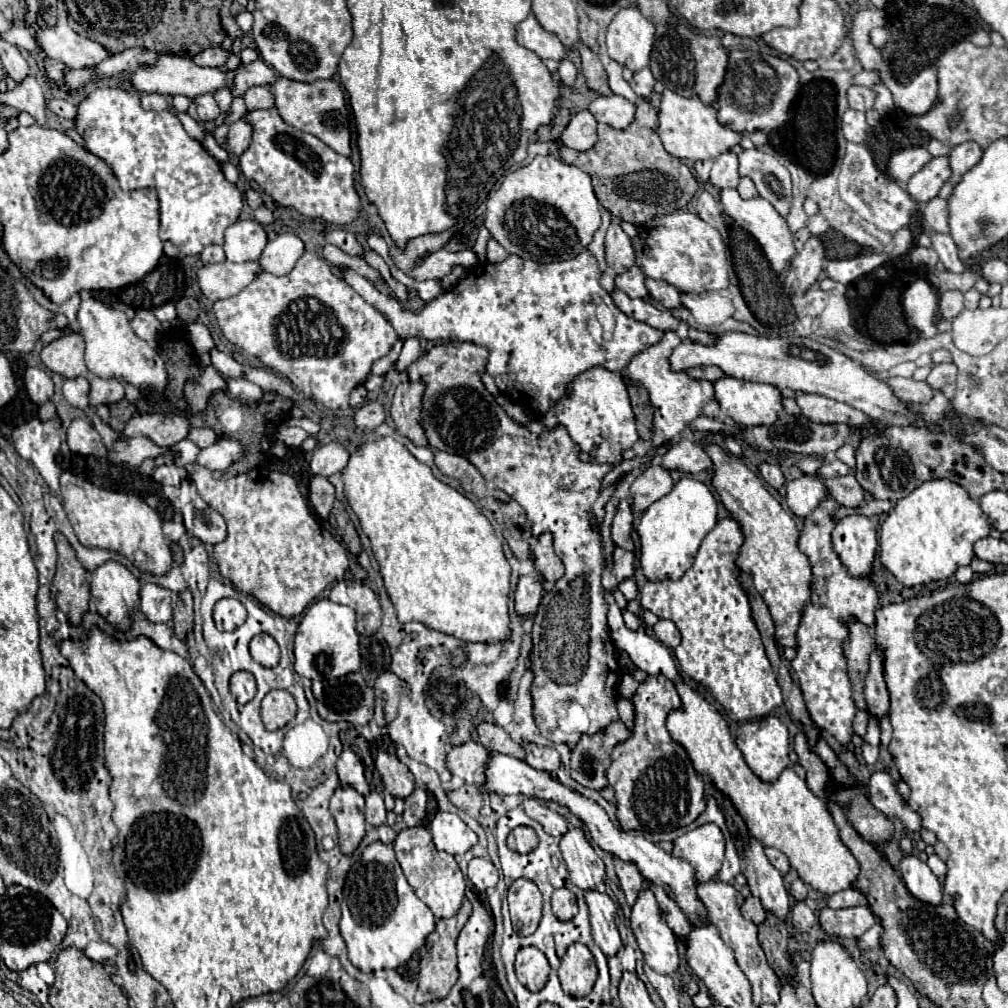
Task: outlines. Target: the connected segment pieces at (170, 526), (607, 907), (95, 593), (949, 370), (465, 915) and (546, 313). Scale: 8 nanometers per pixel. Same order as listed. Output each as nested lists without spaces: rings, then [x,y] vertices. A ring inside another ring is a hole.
[[[174,520],[165,521],[162,526],[165,539],[168,541],[177,541],[186,532],[182,522],[175,522]]]
[[[585,893],[585,903],[589,907],[589,917],[591,917],[591,935],[593,941],[601,947],[601,951],[607,957],[617,955],[621,949],[621,937],[615,925],[615,903],[607,893]]]
[[[105,561],[91,573],[91,599],[97,611],[121,631],[131,625],[131,609],[139,603],[141,583],[119,561]]]
[[[939,363],[939,365],[933,365],[933,369],[931,369],[929,377],[927,377],[927,383],[933,389],[943,389],[945,385],[955,383],[955,379],[957,379],[955,363]]]
[[[465,899],[459,913],[449,917],[449,919],[439,919],[435,925],[435,931],[427,937],[425,953],[421,955],[421,973],[419,973],[419,989],[415,993],[415,1003],[427,1003],[427,1001],[437,1001],[443,999],[451,987],[455,985],[459,973],[457,973],[457,953],[455,953],[455,941],[467,919],[471,917],[471,903]]]
[[[583,251],[577,257],[569,261],[561,261],[561,263],[535,263],[535,261],[523,261],[521,257],[509,255],[503,263],[497,263],[497,265],[483,263],[483,265],[473,267],[467,273],[467,277],[453,287],[453,295],[449,289],[441,293],[437,299],[433,299],[431,303],[427,303],[421,313],[413,313],[407,305],[397,301],[395,297],[377,291],[371,281],[357,275],[355,271],[351,269],[343,271],[343,279],[369,305],[373,305],[383,315],[387,315],[387,319],[393,323],[401,341],[407,341],[411,337],[417,337],[417,339],[425,337],[429,341],[439,341],[439,339],[471,341],[471,343],[487,347],[489,349],[487,373],[495,379],[497,387],[503,393],[507,395],[511,393],[515,403],[523,405],[531,415],[547,413],[547,409],[551,409],[551,405],[555,405],[555,401],[559,401],[559,397],[565,393],[565,385],[567,381],[571,381],[571,377],[595,365],[603,365],[611,371],[623,371],[637,353],[659,343],[663,337],[663,331],[647,323],[637,323],[633,317],[619,311],[611,295],[601,289],[599,277],[601,277],[601,271],[599,271],[597,259],[589,251]],[[601,291],[603,291],[603,303],[613,311],[617,319],[617,327],[611,341],[603,339],[603,329],[595,317],[595,309],[597,305],[601,305]]]

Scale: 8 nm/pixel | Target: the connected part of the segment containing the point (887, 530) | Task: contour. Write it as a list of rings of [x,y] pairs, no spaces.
[[[931,479],[925,481],[921,487],[917,487],[913,493],[907,497],[899,499],[895,509],[889,511],[887,519],[881,525],[881,535],[879,535],[879,547],[881,547],[881,563],[895,575],[895,579],[907,587],[913,585],[923,585],[939,579],[953,577],[959,565],[969,565],[973,559],[973,543],[979,537],[987,537],[991,529],[989,517],[983,513],[977,501],[969,497],[969,493],[949,481],[949,479]]]

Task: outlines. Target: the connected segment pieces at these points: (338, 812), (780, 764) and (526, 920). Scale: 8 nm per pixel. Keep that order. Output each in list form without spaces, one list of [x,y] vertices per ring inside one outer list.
[[[337,787],[329,803],[331,815],[339,829],[339,845],[347,855],[351,855],[359,847],[365,835],[363,805],[363,795],[357,793],[353,787]]]
[[[769,715],[759,721],[745,721],[737,729],[737,747],[741,749],[749,769],[765,783],[775,783],[781,771],[789,765],[789,731],[783,721]]]
[[[519,879],[509,889],[509,911],[511,923],[517,935],[531,935],[539,927],[541,921],[543,897],[533,881]]]

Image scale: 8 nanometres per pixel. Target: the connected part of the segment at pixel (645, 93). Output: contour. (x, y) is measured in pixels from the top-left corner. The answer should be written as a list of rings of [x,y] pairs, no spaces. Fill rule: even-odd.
[[[649,67],[637,71],[637,73],[633,75],[633,79],[631,79],[633,91],[635,91],[639,97],[645,97],[645,99],[651,95],[653,85],[655,85],[655,79],[653,79],[653,73],[651,73]]]

